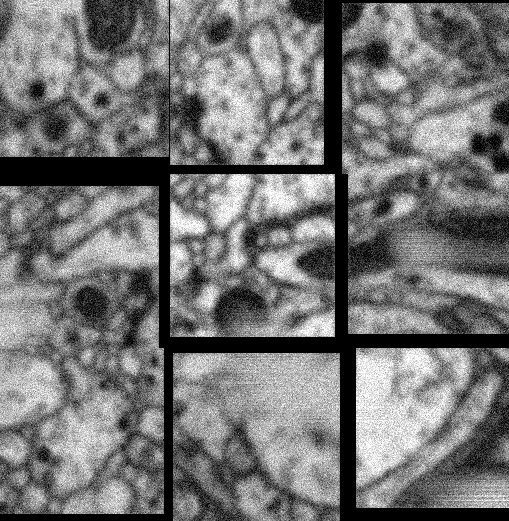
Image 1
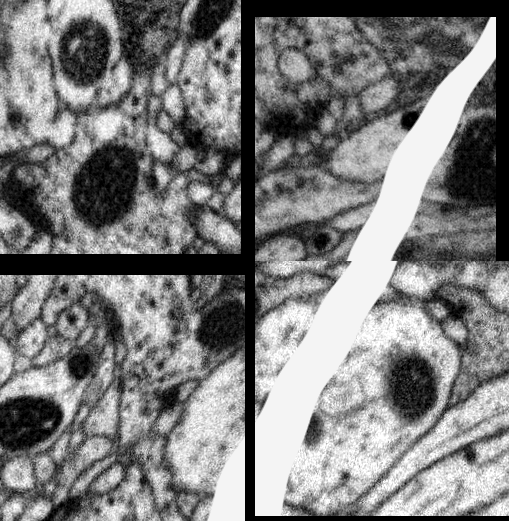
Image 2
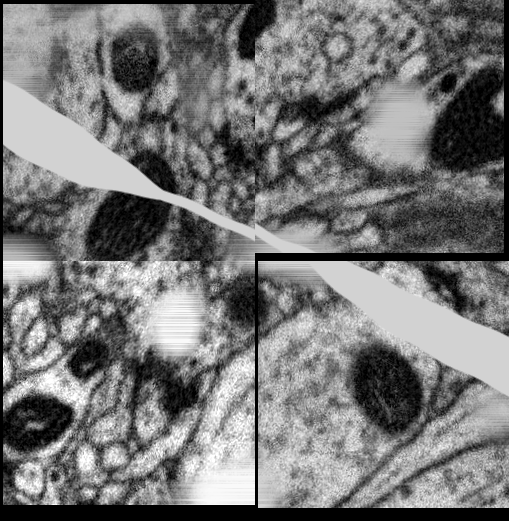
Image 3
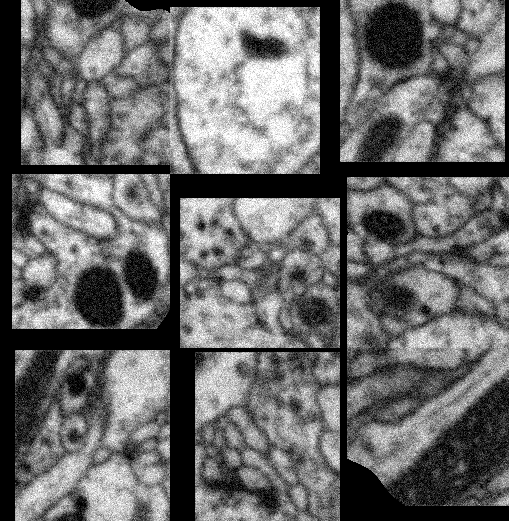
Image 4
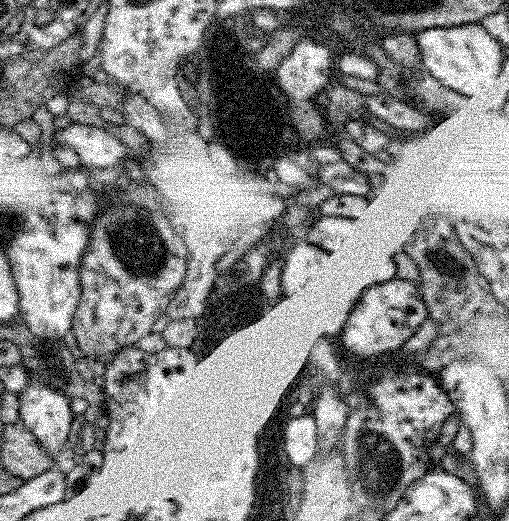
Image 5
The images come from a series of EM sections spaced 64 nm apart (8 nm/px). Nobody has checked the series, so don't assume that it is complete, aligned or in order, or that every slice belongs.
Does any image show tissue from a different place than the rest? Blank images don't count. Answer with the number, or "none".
5

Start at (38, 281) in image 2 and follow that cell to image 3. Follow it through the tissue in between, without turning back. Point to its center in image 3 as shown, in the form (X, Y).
(29, 307)

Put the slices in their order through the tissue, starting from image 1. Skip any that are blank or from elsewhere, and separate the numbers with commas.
1, 4, 2, 3

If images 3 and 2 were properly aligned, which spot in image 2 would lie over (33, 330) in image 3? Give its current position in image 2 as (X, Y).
(34, 328)

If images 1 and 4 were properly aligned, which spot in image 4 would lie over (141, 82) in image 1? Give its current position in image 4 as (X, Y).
(326, 455)

